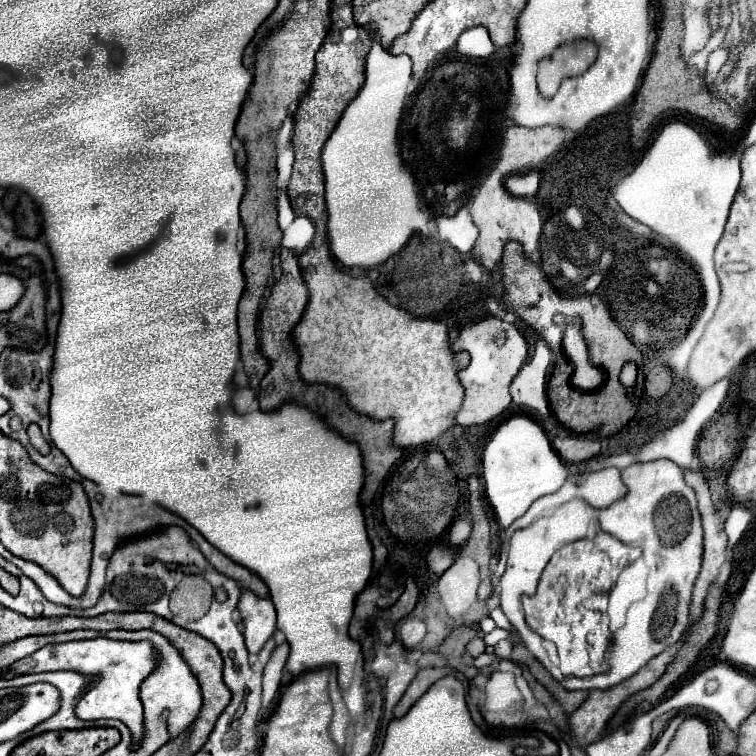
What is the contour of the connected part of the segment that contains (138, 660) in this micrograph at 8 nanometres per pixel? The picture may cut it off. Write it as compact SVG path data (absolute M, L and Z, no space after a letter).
M91 639L91 641L69 641L69 643L57 643L57 645L45 645L33 655L21 659L19 663L31 663L31 673L41 671L81 671L93 679L91 689L85 693L85 697L77 705L77 717L95 721L95 719L119 719L123 721L133 737L133 749L141 745L141 739L145 735L143 729L143 705L139 699L139 685L147 675L157 669L157 651L153 643L139 641L113 641L113 639Z

